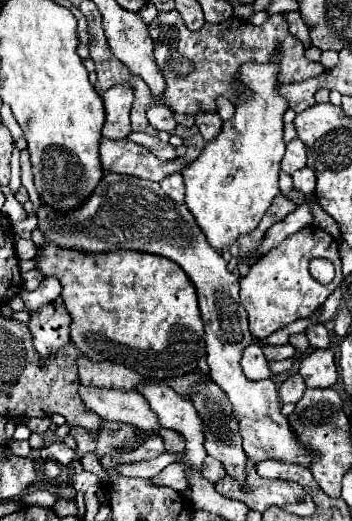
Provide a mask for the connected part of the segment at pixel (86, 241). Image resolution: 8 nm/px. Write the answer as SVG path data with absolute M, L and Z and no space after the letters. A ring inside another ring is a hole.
M105 173L97 189L79 207L59 211L41 203L37 209L37 219L45 241L55 243L61 249L79 249L89 253L137 249L167 257L181 265L197 287L199 309L205 323L207 365L213 381L225 391L233 405L233 417L237 417L247 459L251 463L265 459L301 461L301 465L309 467L309 455L301 451L301 445L297 439L293 439L293 431L289 431L287 417L281 415L281 401L277 397L275 383L271 379L249 383L241 371L239 361L243 349L253 343L265 345L267 341L253 339L249 333L247 313L239 303L239 277L227 271L227 263L219 251L207 247L205 235L201 235L193 215L183 203L171 201L155 181Z

